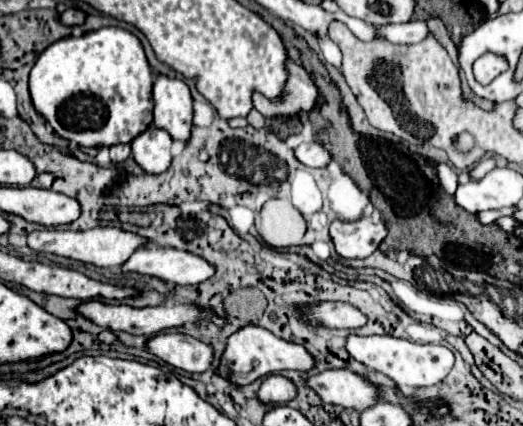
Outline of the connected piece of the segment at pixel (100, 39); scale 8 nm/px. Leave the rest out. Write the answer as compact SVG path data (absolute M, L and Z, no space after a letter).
M99 28L99 30L93 30L93 32L87 32L79 38L75 36L67 36L67 38L61 38L57 42L53 42L49 48L43 50L43 54L37 58L31 74L29 74L29 92L31 92L31 100L33 100L33 106L39 114L45 116L45 120L51 124L51 128L65 140L69 142L77 142L79 146L113 146L113 144L121 144L121 142L131 142L135 136L139 136L145 128L151 126L153 122L153 98L151 98L151 84L153 84L153 70L145 58L145 52L143 52L143 46L139 42L137 36L133 36L131 32L123 30L123 28Z

